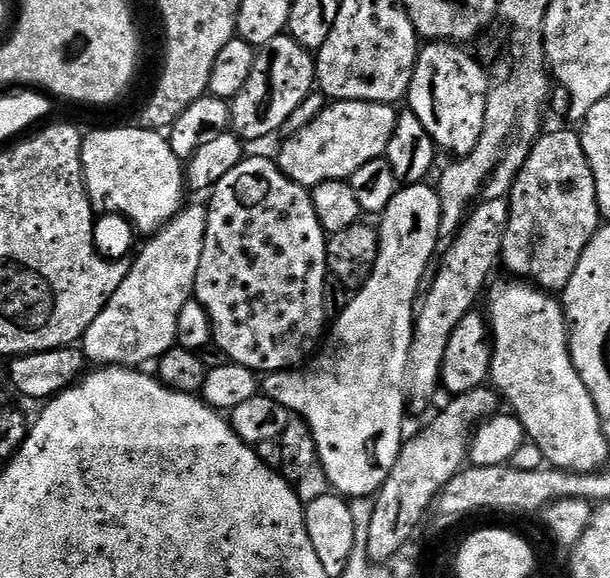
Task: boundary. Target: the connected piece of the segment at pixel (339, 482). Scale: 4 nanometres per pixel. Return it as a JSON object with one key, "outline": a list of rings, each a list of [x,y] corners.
{"outline":[[[431,185],[397,189],[394,200],[390,200],[378,222],[380,251],[372,274],[351,295],[346,309],[331,323],[330,333],[322,349],[311,361],[297,369],[263,375],[263,394],[270,400],[278,400],[278,404],[282,404],[308,425],[320,457],[319,469],[322,474],[324,470],[328,477],[328,482],[332,485],[329,487],[345,499],[366,498],[379,492],[390,476],[405,441],[404,406],[406,410],[410,344],[416,327],[418,295],[425,285],[424,273],[427,272],[428,265],[429,270],[433,265],[437,257],[436,245],[441,245],[442,242],[439,234],[441,216],[439,196]]]}

